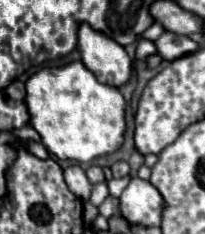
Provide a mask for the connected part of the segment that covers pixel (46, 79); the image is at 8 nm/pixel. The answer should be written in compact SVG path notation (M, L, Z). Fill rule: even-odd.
M80 61L68 63L64 67L46 67L34 73L26 81L26 103L30 111L30 125L40 133L44 147L58 159L70 159L78 163L90 163L98 157L112 155L124 145L126 133L126 101L116 87L102 85L92 71L88 71Z

